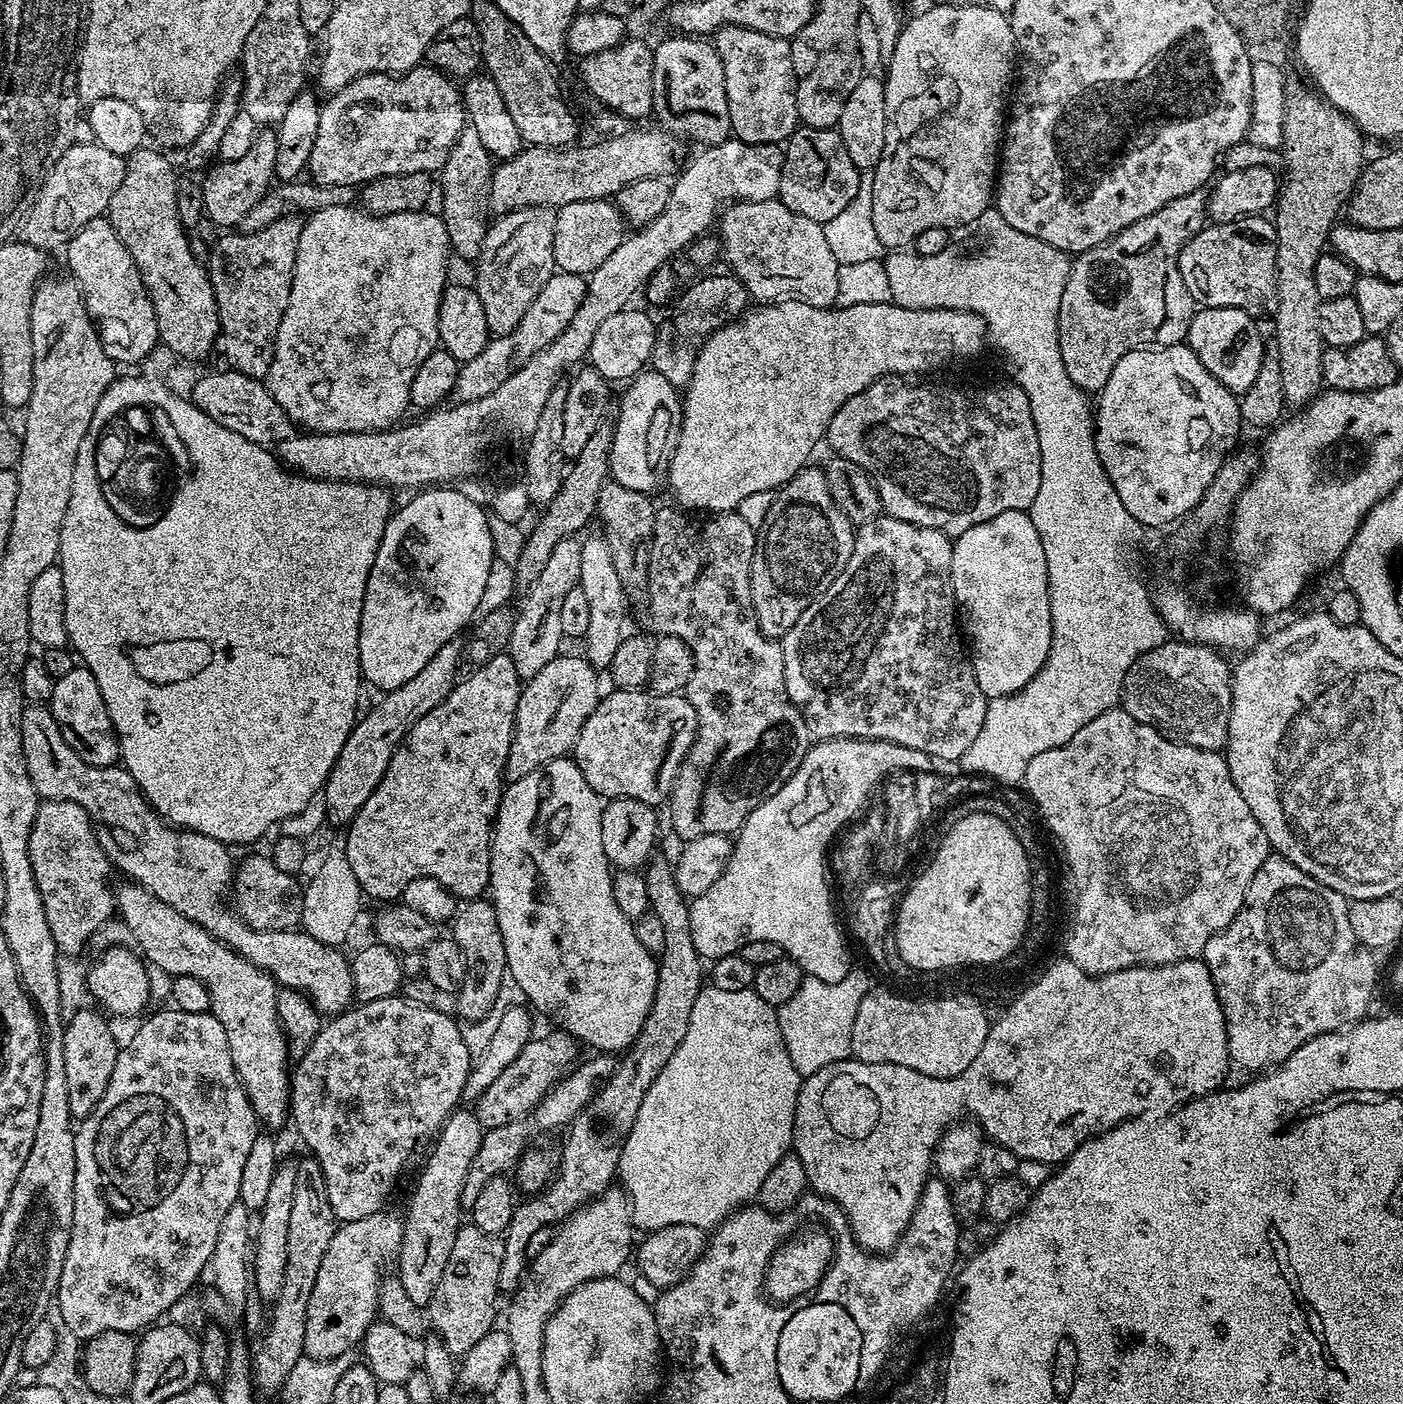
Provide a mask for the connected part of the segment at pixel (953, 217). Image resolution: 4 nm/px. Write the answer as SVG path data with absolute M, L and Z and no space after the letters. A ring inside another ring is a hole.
M940 2L925 12L920 12L912 21L905 23L898 34L894 54L886 62L888 76L883 77L886 90L886 146L882 158L871 169L872 205L874 206L874 231L882 238L885 249L904 250L909 247L922 230L947 228L955 230L959 224L975 225L994 200L994 189L998 175L998 161L1006 127L1006 105L1010 100L1010 89L1014 84L1014 65L1018 53L1016 39L1012 33L1012 21L1005 13L986 6L950 6Z

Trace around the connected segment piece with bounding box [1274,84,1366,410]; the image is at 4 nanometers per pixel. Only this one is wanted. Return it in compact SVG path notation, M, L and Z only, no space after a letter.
M1296 84L1287 89L1284 97L1284 129L1282 130L1282 138L1284 139L1282 145L1282 151L1284 154L1284 167L1283 171L1288 172L1288 177L1283 177L1282 183L1278 188L1278 195L1274 205L1274 223L1276 225L1276 285L1278 286L1278 306L1274 313L1274 321L1276 320L1276 336L1274 336L1274 342L1278 346L1278 366L1282 366L1282 394L1284 395L1284 403L1289 409L1299 410L1305 407L1316 396L1320 395L1322 391L1322 385L1324 384L1324 375L1322 374L1322 354L1325 350L1325 342L1322 338L1322 334L1318 334L1318 306L1322 299L1322 294L1318 290L1316 285L1316 263L1320 256L1325 255L1326 245L1329 243L1332 235L1332 229L1336 227L1338 223L1338 217L1341 215L1342 209L1347 205L1354 189L1359 185L1360 173L1364 170L1366 163L1366 155L1364 156L1364 143L1366 143L1366 137L1360 128L1352 119L1336 109L1333 104L1328 103L1319 92L1313 90L1311 87L1303 88L1302 85Z

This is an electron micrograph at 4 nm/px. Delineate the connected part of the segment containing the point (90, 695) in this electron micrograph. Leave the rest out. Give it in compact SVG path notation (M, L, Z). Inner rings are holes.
M74 666L70 674L62 674L55 682L50 707L70 750L90 766L113 767L120 760L120 739L116 736L114 722L110 722L110 713L106 711L106 702L102 702L102 690L98 690L94 674L86 667Z

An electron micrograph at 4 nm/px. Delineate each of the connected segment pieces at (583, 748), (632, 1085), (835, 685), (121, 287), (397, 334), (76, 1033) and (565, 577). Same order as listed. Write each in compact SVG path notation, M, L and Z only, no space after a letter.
M616 688L609 696L601 695L594 714L586 718L571 759L602 798L629 796L653 806L663 805L666 792L660 789L660 775L666 771L664 759L672 750L674 724L682 716L696 716L687 695L660 696L651 690Z
M656 854L648 861L643 873L648 907L650 912L662 922L663 927L663 943L658 953L656 989L654 990L654 1002L650 1006L650 1014L646 1014L646 1022L642 1022L642 1030L638 1034L638 1038L634 1038L632 1045L617 1059L614 1074L610 1074L608 1081L601 1084L600 1091L597 1092L594 1099L572 1119L571 1124L567 1125L568 1137L564 1140L560 1164L558 1160L558 1167L555 1169L550 1183L543 1192L529 1195L517 1203L514 1214L510 1218L508 1231L502 1236L504 1257L500 1271L501 1293L512 1294L520 1287L520 1281L525 1279L526 1269L530 1263L530 1253L533 1251L532 1239L543 1228L551 1229L553 1226L558 1226L573 1210L582 1207L589 1200L593 1200L595 1196L601 1196L607 1188L613 1185L620 1167L620 1155L624 1149L624 1143L634 1126L634 1118L638 1118L638 1106L642 1106L642 1098L646 1098L646 1090L650 1090L650 1086L654 1086L654 1078L658 1078L662 1066L666 1066L666 1062L670 1062L670 1058L674 1058L674 1050L678 1050L678 1046L682 1046L682 1038L686 1038L686 1029L690 1027L690 1010L694 1010L694 998L698 998L700 989L705 987L706 968L698 950L694 950L694 934L690 934L690 904L682 894L682 890L678 890L673 865L666 857Z
M881 514L859 525L855 533L856 541L850 554L850 562L846 562L846 566L836 575L834 582L830 582L828 589L814 602L810 602L810 606L806 606L802 618L798 618L798 622L794 622L792 629L782 637L786 690L792 703L802 714L809 733L816 740L829 740L839 736L849 736L855 740L885 740L898 746L922 750L936 762L958 762L962 754L970 750L974 738L978 738L978 730L982 730L982 718L986 718L989 697L984 696L982 686L978 686L978 678L972 669L969 653L958 631L958 609L952 589L953 537L942 530L914 526L910 522L902 522L887 514Z
M104 216L94 218L68 241L68 268L84 295L84 305L100 336L106 354L117 365L139 365L159 341L158 322L146 286L138 274L138 266L126 246Z
M343 204L330 206L311 213L304 221L302 238L298 238L298 254L294 266L294 278L290 286L290 302L286 306L286 314L282 314L282 322L278 326L274 358L270 362L270 370L266 383L274 402L286 410L293 425L302 427L309 433L333 432L382 432L399 425L405 419L404 411L410 408L410 384L414 382L414 374L418 374L418 366L430 358L440 343L438 334L438 310L442 302L442 294L449 283L448 256L450 245L448 231L443 219L435 211L403 212L389 216L369 216L367 212L356 206Z
M80 1008L72 1017L67 1017L62 1038L66 1090L70 1090L70 1110L76 1118L89 1116L94 1106L102 1102L102 1094L106 1094L106 1086L110 1086L110 1074L114 1074L114 1062L118 1062L121 1049L121 1045L116 1044L112 1037L112 1028L108 1025L109 1017L103 1011L92 1008Z
M569 538L558 542L554 546L554 554L546 561L542 574L538 574L536 582L523 593L524 601L516 612L514 634L510 634L506 654L514 662L514 670L518 670L521 681L527 682L543 670L555 656L561 655L560 643L565 643L566 637L562 634L562 622L558 614L562 610L562 602L566 593L578 587L582 574L581 541Z

